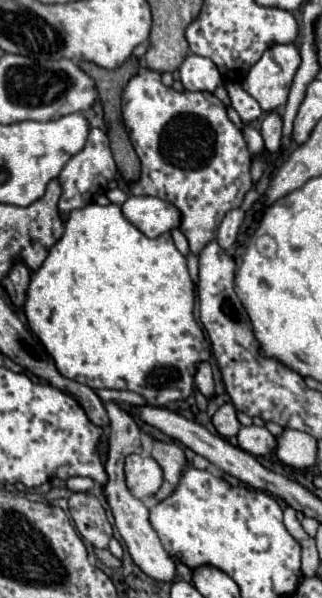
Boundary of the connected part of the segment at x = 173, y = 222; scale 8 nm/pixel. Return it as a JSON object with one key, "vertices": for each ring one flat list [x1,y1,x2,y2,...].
{"vertices":[[130,196,122,204,122,214,148,238,170,232,180,224,178,208,154,196]]}

